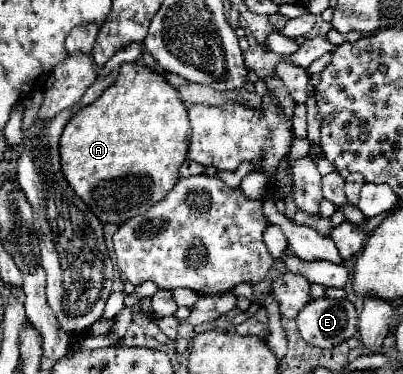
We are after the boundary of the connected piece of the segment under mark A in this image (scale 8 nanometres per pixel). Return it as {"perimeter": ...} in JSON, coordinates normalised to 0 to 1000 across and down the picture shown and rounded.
{"perimeter":[[[310,168],[295,184],[290,217],[226,281],[196,291],[161,334],[146,377],[151,457],[171,500],[216,543],[246,591],[295,602],[355,575],[439,489],[444,447],[464,425],[469,361],[474,334],[439,238],[424,233],[400,195],[370,179],[350,168]]]}

